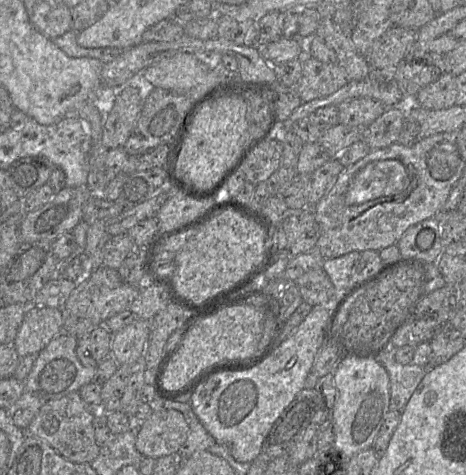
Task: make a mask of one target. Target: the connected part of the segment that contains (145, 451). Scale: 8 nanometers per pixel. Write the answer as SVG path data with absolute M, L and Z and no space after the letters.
M154 409L136 428L136 449L143 458L159 459L176 453L186 442L189 425L174 409Z

